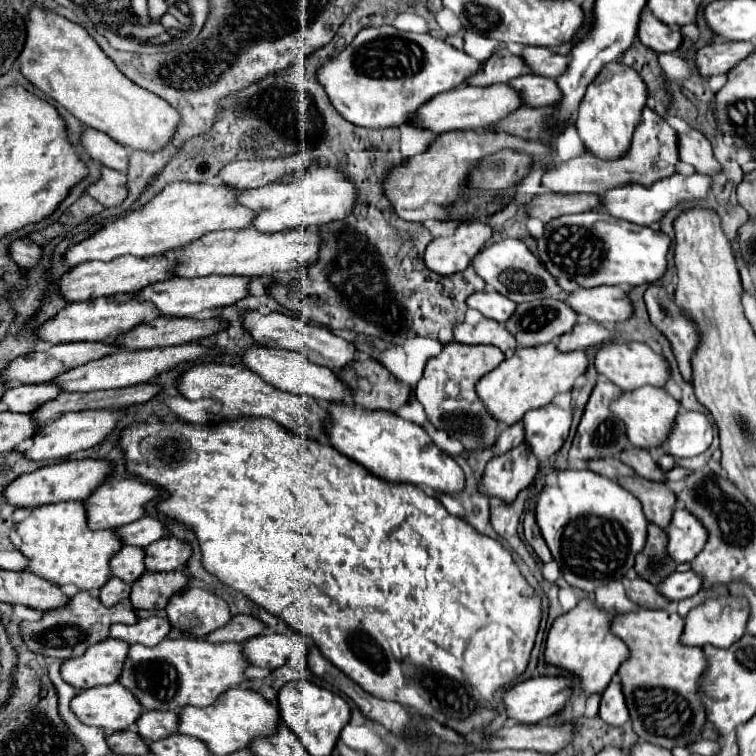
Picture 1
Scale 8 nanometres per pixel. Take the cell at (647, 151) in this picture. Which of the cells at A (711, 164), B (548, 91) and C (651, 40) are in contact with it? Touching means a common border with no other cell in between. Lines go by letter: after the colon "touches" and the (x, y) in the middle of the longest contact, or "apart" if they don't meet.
A: touches (677, 147)
B: apart
C: apart

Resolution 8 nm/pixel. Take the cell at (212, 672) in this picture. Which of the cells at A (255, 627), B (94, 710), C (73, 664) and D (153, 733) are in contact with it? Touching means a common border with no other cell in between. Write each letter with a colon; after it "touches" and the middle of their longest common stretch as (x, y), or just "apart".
A: touches (223, 642)
B: touches (132, 693)
C: touches (124, 662)
D: touches (161, 710)

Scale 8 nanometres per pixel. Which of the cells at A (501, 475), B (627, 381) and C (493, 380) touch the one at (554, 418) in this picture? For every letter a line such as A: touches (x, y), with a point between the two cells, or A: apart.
A: touches (532, 452)
B: apart
C: touches (535, 409)

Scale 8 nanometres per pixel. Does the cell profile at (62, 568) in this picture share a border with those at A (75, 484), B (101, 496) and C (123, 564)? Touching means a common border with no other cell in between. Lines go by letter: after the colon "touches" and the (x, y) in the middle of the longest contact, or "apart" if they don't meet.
A: touches (58, 502)
B: touches (88, 524)
C: touches (112, 557)

